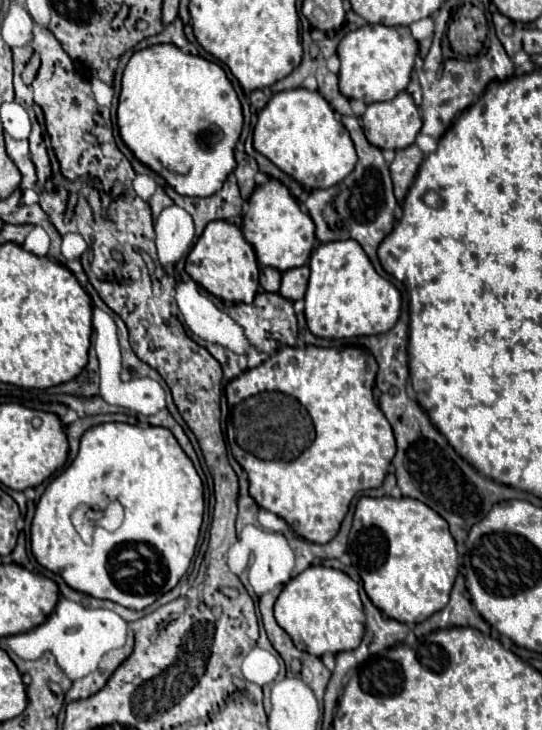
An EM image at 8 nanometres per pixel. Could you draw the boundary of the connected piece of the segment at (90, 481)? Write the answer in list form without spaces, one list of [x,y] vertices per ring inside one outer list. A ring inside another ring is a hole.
[[[107,422],[101,423],[101,425],[95,425],[91,429],[87,429],[80,440],[79,451],[77,457],[73,459],[73,463],[63,471],[59,473],[49,485],[47,489],[43,491],[39,503],[37,503],[37,509],[35,509],[35,517],[33,517],[33,523],[31,523],[31,551],[35,555],[35,559],[39,561],[39,565],[43,565],[45,569],[53,571],[53,573],[59,573],[63,577],[63,581],[75,589],[75,591],[81,591],[81,593],[87,593],[91,597],[97,597],[97,599],[109,599],[109,601],[115,601],[127,609],[145,609],[147,605],[151,605],[153,601],[157,601],[163,593],[171,591],[177,581],[187,573],[189,569],[189,563],[191,563],[191,557],[195,553],[195,545],[197,545],[197,539],[199,539],[199,529],[201,529],[201,519],[203,519],[203,483],[201,483],[201,477],[197,475],[191,459],[183,453],[183,449],[179,447],[177,439],[173,437],[173,433],[169,433],[169,429],[165,427],[139,427],[139,425],[131,425],[129,423],[121,422]],[[109,499],[115,499],[123,505],[125,509],[125,521],[121,523],[121,527],[117,531],[105,531],[101,525],[95,525],[95,531],[93,531],[93,543],[91,545],[85,545],[79,537],[79,533],[75,531],[73,523],[71,523],[71,513],[75,507],[79,507],[81,503],[87,503],[87,505],[99,505],[99,507],[105,507],[109,503]]]

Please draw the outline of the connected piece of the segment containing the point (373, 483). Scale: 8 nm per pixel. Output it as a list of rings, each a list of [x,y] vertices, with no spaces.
[[[283,347],[279,349],[275,355],[271,355],[265,365],[259,365],[255,369],[247,369],[245,373],[241,373],[235,381],[231,381],[225,391],[227,391],[227,405],[229,405],[229,413],[231,413],[231,425],[233,425],[233,435],[235,435],[235,443],[231,443],[231,451],[233,457],[241,463],[241,467],[247,471],[249,475],[249,495],[255,499],[255,503],[261,509],[267,509],[275,515],[279,515],[281,519],[287,521],[287,525],[303,539],[311,541],[311,543],[329,543],[337,531],[339,525],[353,501],[353,497],[359,491],[365,489],[377,489],[383,485],[383,479],[387,475],[387,467],[395,455],[395,437],[393,437],[393,429],[389,425],[389,421],[385,419],[383,411],[377,407],[375,399],[373,399],[373,385],[375,385],[375,375],[377,375],[377,361],[371,353],[367,353],[361,347],[345,347],[345,349],[323,349],[323,347]]]

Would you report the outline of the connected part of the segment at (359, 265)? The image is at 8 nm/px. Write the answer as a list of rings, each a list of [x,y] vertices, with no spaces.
[[[331,241],[319,245],[309,261],[311,277],[305,293],[305,319],[313,335],[323,339],[345,339],[389,331],[401,309],[401,295],[393,283],[383,279],[371,265],[357,241]]]

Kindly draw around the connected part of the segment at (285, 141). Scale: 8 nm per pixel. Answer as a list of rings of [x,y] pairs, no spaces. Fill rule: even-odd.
[[[291,89],[271,97],[259,113],[253,129],[253,147],[265,155],[283,173],[291,175],[299,185],[311,189],[327,189],[343,181],[357,163],[355,145],[349,131],[337,119],[331,105],[319,91]]]

